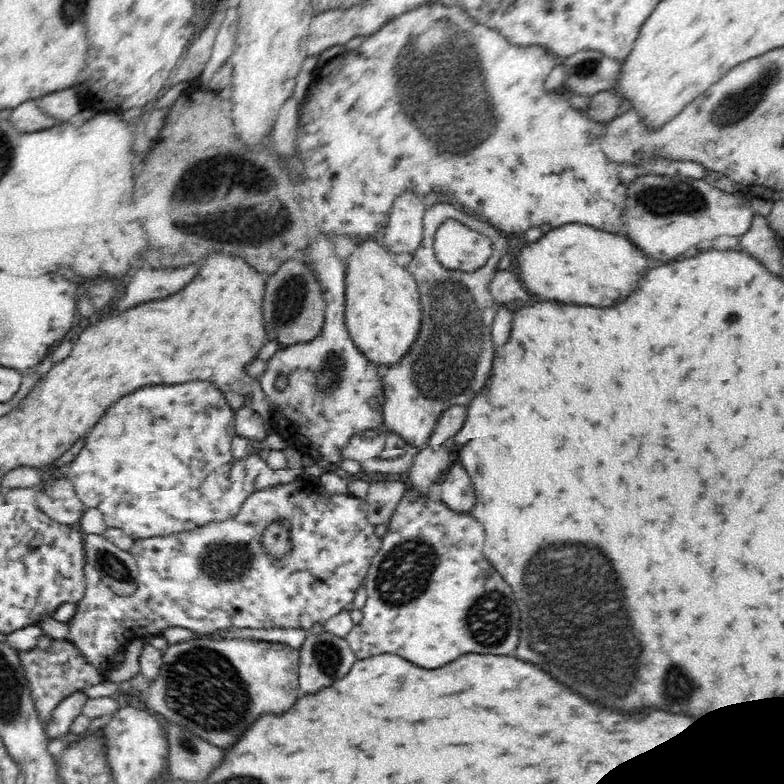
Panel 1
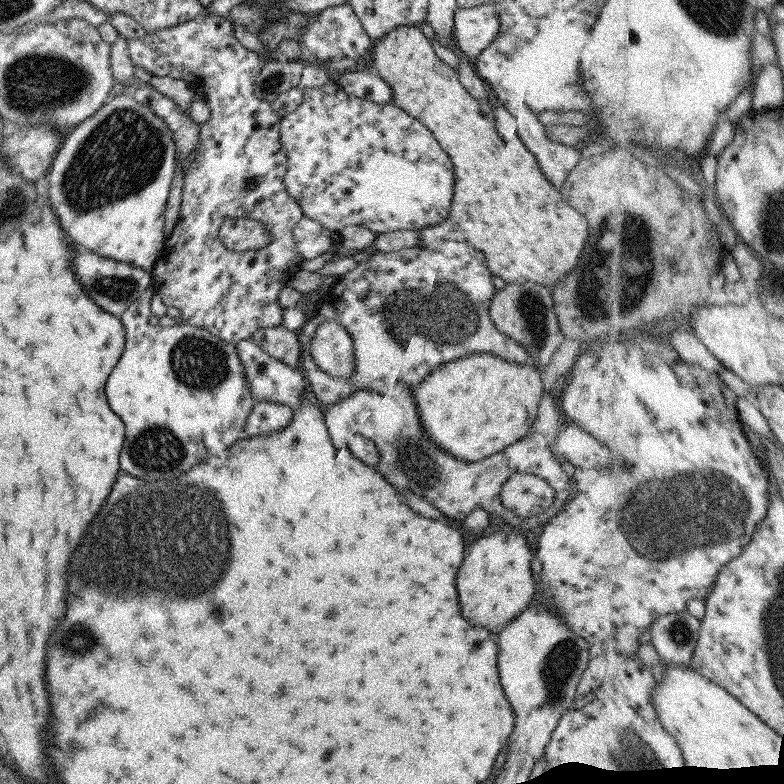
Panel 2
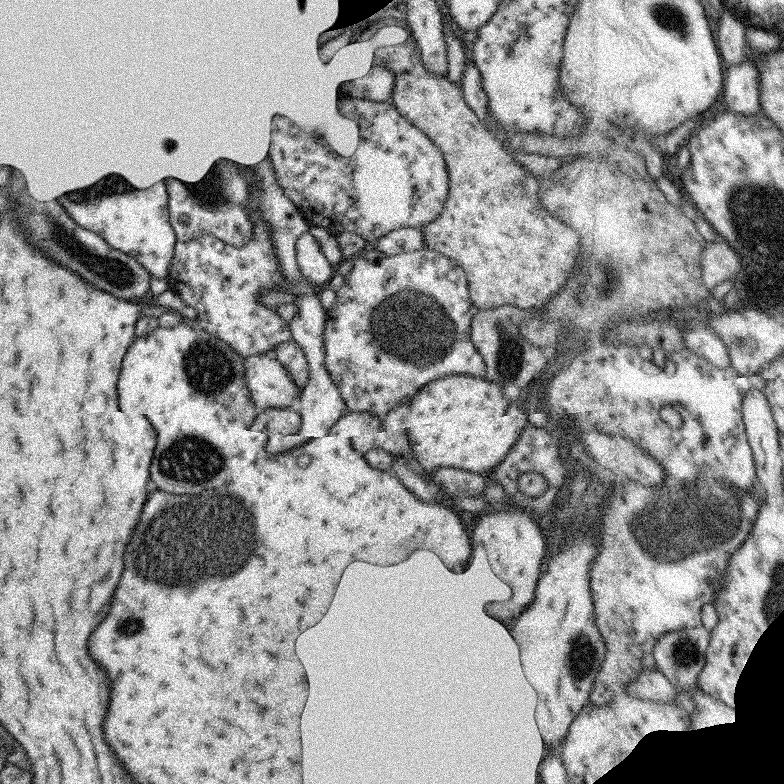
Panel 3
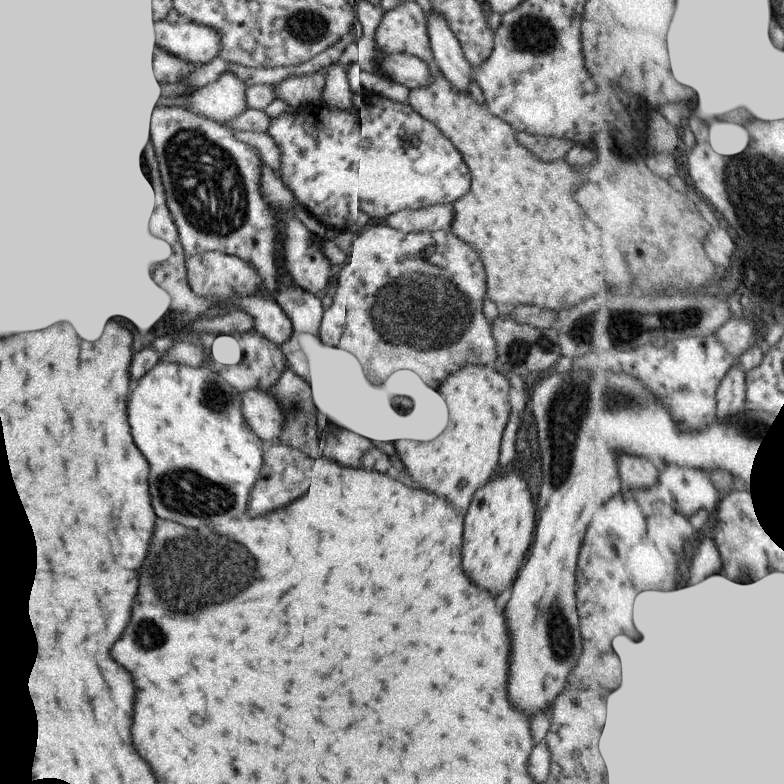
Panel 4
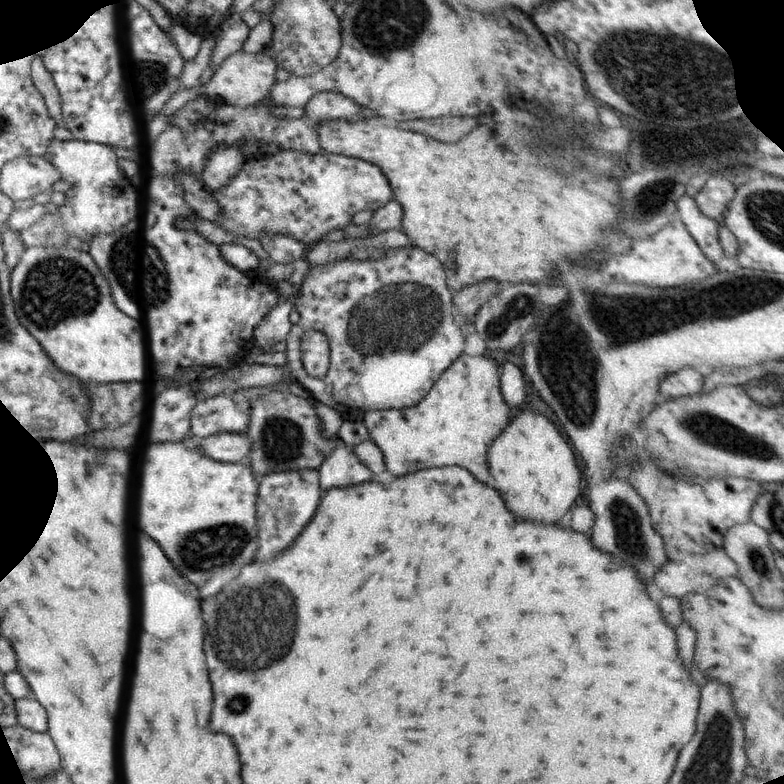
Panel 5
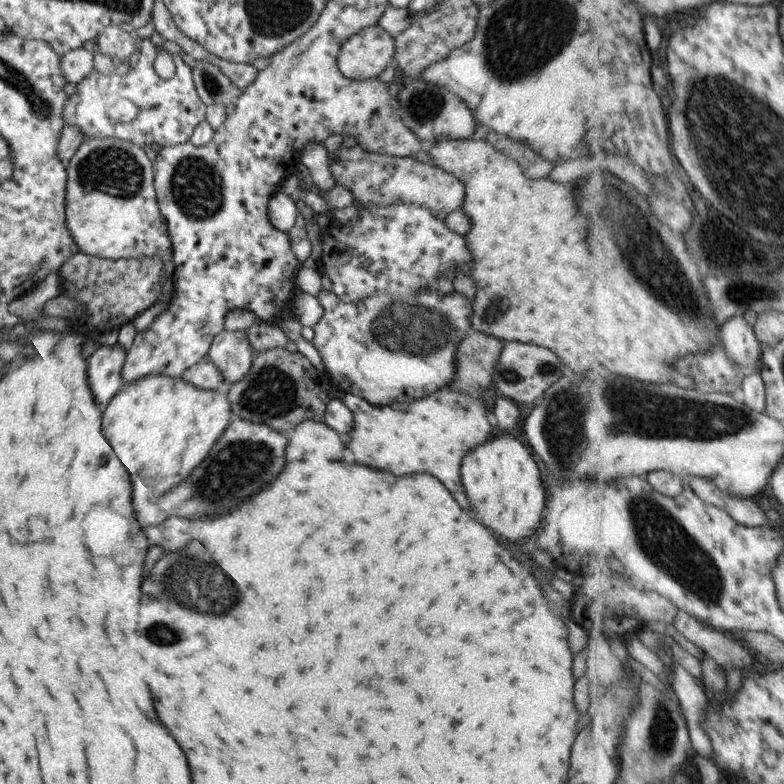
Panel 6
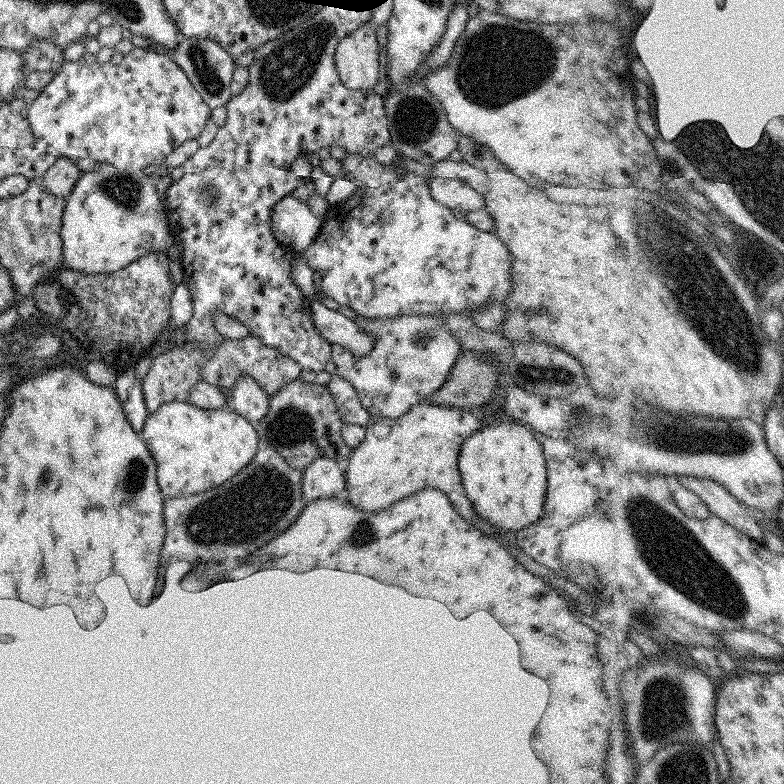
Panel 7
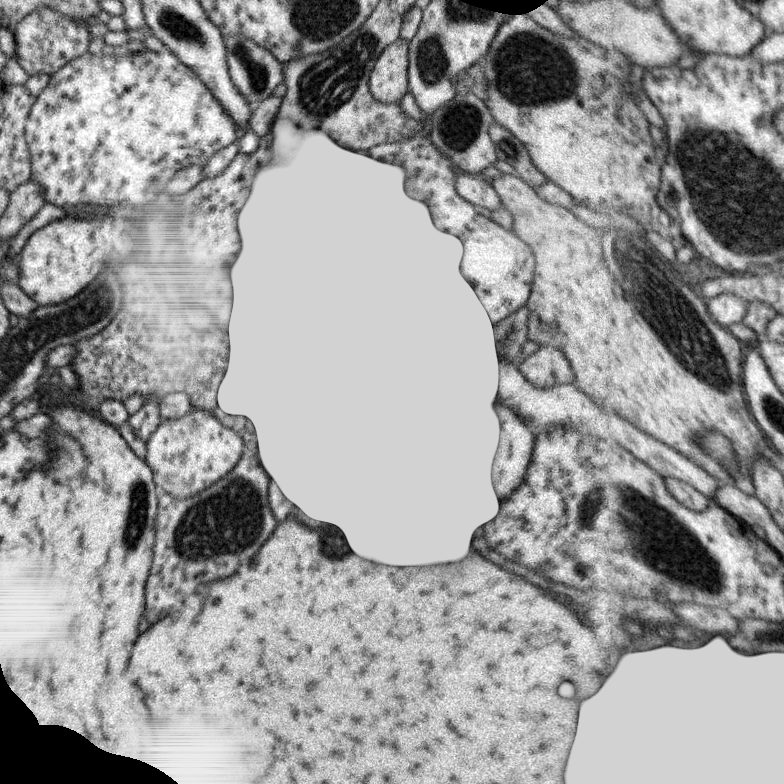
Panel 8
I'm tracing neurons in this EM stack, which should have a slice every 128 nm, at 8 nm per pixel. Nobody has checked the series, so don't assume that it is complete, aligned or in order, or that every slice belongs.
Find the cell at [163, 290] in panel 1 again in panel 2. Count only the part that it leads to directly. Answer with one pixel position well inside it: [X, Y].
[557, 161]

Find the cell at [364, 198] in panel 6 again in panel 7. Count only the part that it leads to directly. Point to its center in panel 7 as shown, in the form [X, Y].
[455, 194]

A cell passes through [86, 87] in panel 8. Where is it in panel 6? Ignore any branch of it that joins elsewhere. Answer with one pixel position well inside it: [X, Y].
[142, 108]

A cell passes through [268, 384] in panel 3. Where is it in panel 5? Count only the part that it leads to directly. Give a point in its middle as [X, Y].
[226, 446]

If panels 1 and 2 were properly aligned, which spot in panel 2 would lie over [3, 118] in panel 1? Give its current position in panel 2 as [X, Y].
[753, 39]

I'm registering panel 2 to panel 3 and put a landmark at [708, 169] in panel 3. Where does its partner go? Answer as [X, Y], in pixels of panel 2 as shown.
[732, 158]

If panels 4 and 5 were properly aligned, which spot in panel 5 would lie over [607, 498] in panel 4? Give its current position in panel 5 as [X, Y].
[643, 418]

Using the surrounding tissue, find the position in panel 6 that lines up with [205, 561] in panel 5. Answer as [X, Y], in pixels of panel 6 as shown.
[149, 481]

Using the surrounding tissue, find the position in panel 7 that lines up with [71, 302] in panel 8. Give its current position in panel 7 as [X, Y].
[89, 281]

